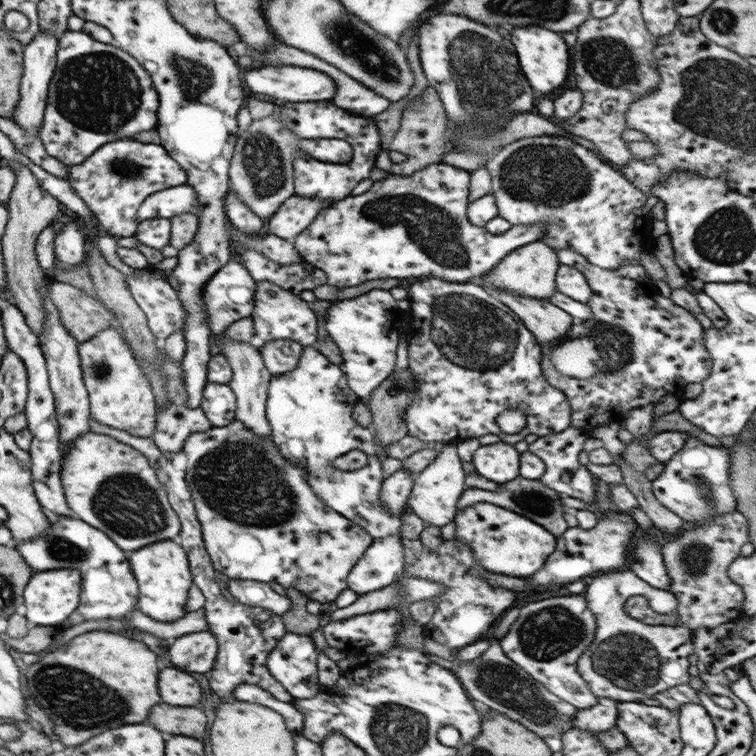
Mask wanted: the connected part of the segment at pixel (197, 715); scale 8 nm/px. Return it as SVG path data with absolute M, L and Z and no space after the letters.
M158 704L150 710L148 722L160 732L186 734L192 738L202 738L206 732L207 720L204 712L190 706L170 706Z

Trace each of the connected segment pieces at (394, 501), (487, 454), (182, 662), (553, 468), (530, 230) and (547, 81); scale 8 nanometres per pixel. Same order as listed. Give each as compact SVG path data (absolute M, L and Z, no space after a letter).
M401 469L382 481L379 497L390 514L403 514L407 511L407 500L414 486L415 476L416 473Z
M499 441L478 447L474 451L472 464L476 473L502 485L519 475L520 455L514 445Z
M191 632L171 640L168 654L174 666L190 672L204 674L214 667L219 651L219 641L210 632Z
M569 426L562 432L538 437L536 441L528 445L527 451L541 458L545 464L544 474L539 478L542 484L546 484L548 488L552 488L564 496L576 497L586 501L589 504L590 511L598 514L599 517L605 517L599 513L594 504L594 493L596 493L594 476L591 476L587 467L578 461L578 454L583 450L583 442L586 442L588 438L590 438L590 434Z
M432 163L426 165L422 170L417 170L411 175L392 175L389 174L386 178L372 183L372 186L364 193L358 196L348 195L342 200L331 203L327 208L324 208L322 212L319 212L316 219L311 223L311 226L300 232L296 238L292 240L292 244L296 247L298 255L302 257L304 262L309 263L318 270L322 270L326 274L326 284L334 286L334 288L342 289L348 287L358 286L362 282L368 282L371 280L378 280L380 278L387 279L407 279L420 277L434 277L442 279L442 281L467 283L470 279L476 278L476 276L484 276L488 274L490 270L494 269L494 266L502 260L502 258L508 256L520 248L520 246L526 246L530 242L540 240L540 237L546 235L546 228L542 224L528 224L528 226L512 226L506 233L492 235L489 234L484 227L473 226L468 218L466 218L466 210L469 203L469 180L471 172L450 166L442 163Z
M536 27L534 30L516 28L516 30L512 29L508 38L516 48L518 62L524 76L528 78L530 86L536 92L550 94L550 92L558 90L566 82L568 70L570 70L571 51L559 33L542 27Z

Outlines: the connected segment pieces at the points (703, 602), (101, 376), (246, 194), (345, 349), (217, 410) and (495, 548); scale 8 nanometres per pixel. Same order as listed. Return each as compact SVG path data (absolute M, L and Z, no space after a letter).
M735 510L728 514L723 514L718 518L709 520L706 524L698 526L686 526L679 534L672 536L674 539L665 543L661 549L663 561L665 562L668 576L671 578L669 590L677 598L677 610L673 614L658 614L649 605L649 600L645 596L636 595L630 597L625 602L625 610L636 620L644 623L650 623L654 626L663 625L670 627L672 625L684 625L690 630L700 627L716 628L724 622L730 622L744 614L742 603L744 593L741 586L730 580L727 568L733 560L740 556L740 548L743 544L749 542L749 522L746 515Z
M110 326L80 344L83 381L89 394L90 414L101 425L148 438L156 430L157 402L150 381L126 344L122 333Z
M277 102L278 105L272 114L253 120L246 130L240 131L229 166L231 190L250 211L265 221L279 210L284 201L295 194L293 160L298 157L298 150L338 164L346 164L353 157L353 148L345 140L299 138L279 117L281 106L287 102Z
M370 290L367 293L351 299L333 301L326 310L324 326L329 338L335 343L335 347L341 352L342 364L338 366L347 376L349 387L359 396L362 403L367 404L370 393L382 384L393 372L395 372L395 359L397 358L398 344L402 335L402 320L405 312L398 308L396 299L390 291Z
M207 382L199 407L215 429L228 427L235 420L236 403L234 391L229 385Z
M477 502L458 510L453 520L455 536L465 542L474 553L474 558L488 571L518 578L536 574L546 558L554 552L556 538L541 524L528 520L507 508L491 502Z

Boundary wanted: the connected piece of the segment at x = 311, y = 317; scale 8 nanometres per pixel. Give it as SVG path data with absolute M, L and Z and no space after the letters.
M264 281L256 283L254 304L250 316L254 319L255 330L252 344L259 353L260 349L272 340L294 340L303 348L318 341L316 313L308 307L308 302L301 299L300 295L292 294L290 291L280 289L278 286Z

